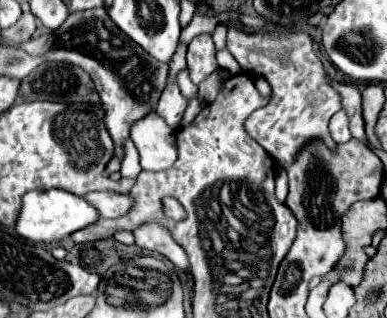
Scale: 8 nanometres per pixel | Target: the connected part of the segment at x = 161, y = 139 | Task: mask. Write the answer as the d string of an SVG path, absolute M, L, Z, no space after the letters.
M155 111L133 123L131 141L141 155L143 171L161 171L175 163L177 149L173 145L173 137L175 131Z

